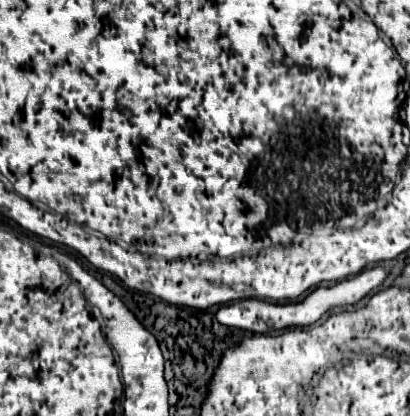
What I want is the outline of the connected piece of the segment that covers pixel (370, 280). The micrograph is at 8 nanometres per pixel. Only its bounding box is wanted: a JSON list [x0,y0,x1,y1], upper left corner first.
[216,266,390,334]

